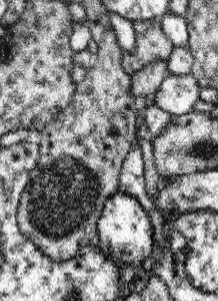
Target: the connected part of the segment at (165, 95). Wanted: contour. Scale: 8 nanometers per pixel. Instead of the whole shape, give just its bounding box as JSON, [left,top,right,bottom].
[154,75,200,116]

